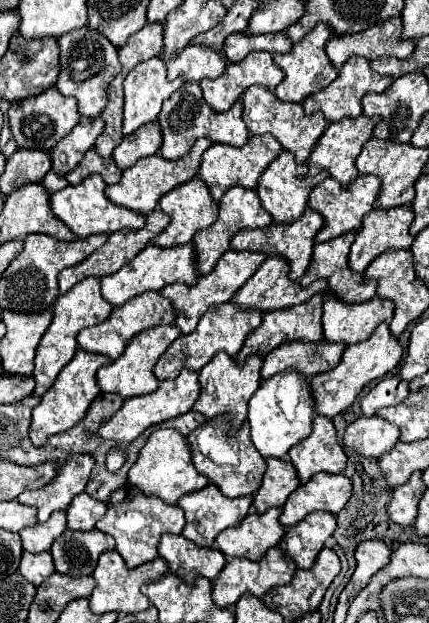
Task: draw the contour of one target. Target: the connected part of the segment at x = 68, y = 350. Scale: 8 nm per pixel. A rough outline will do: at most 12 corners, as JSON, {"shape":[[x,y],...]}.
{"shape":[[89,277],[59,295],[33,377],[37,397],[77,351],[77,333],[113,305]]}

